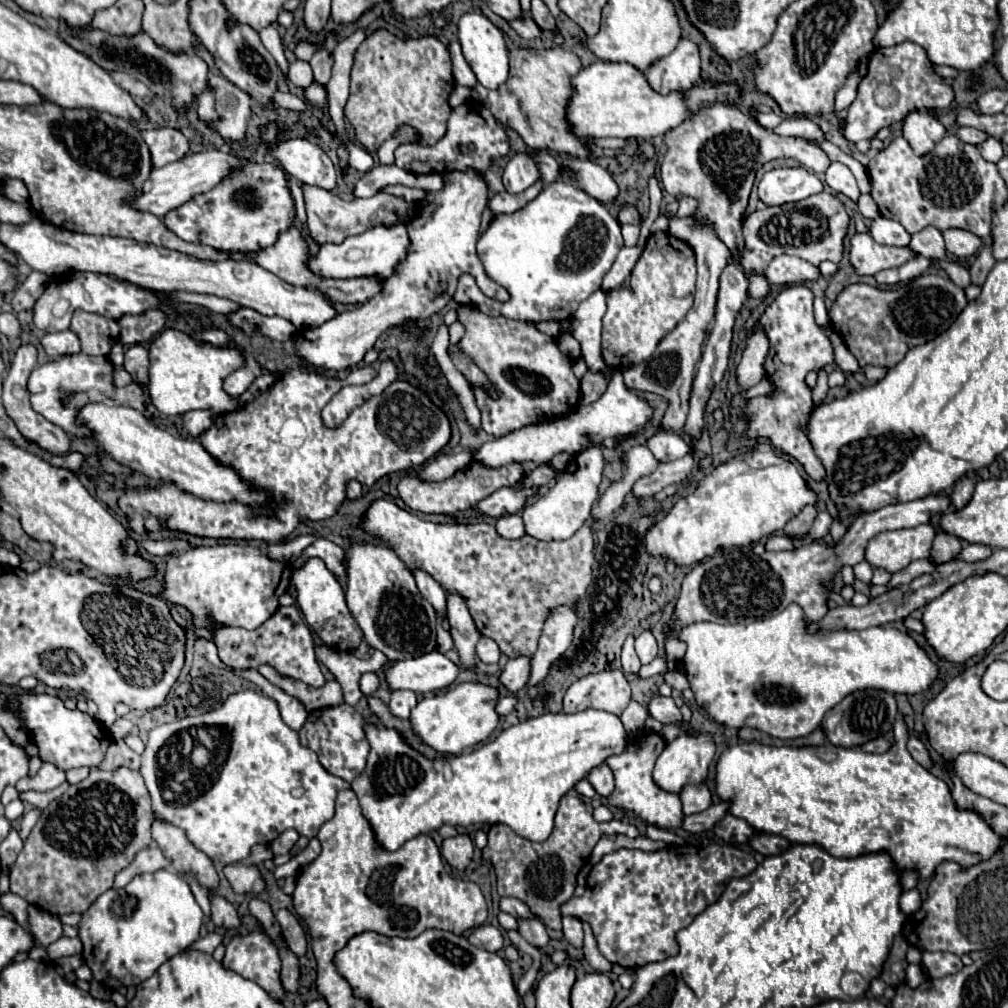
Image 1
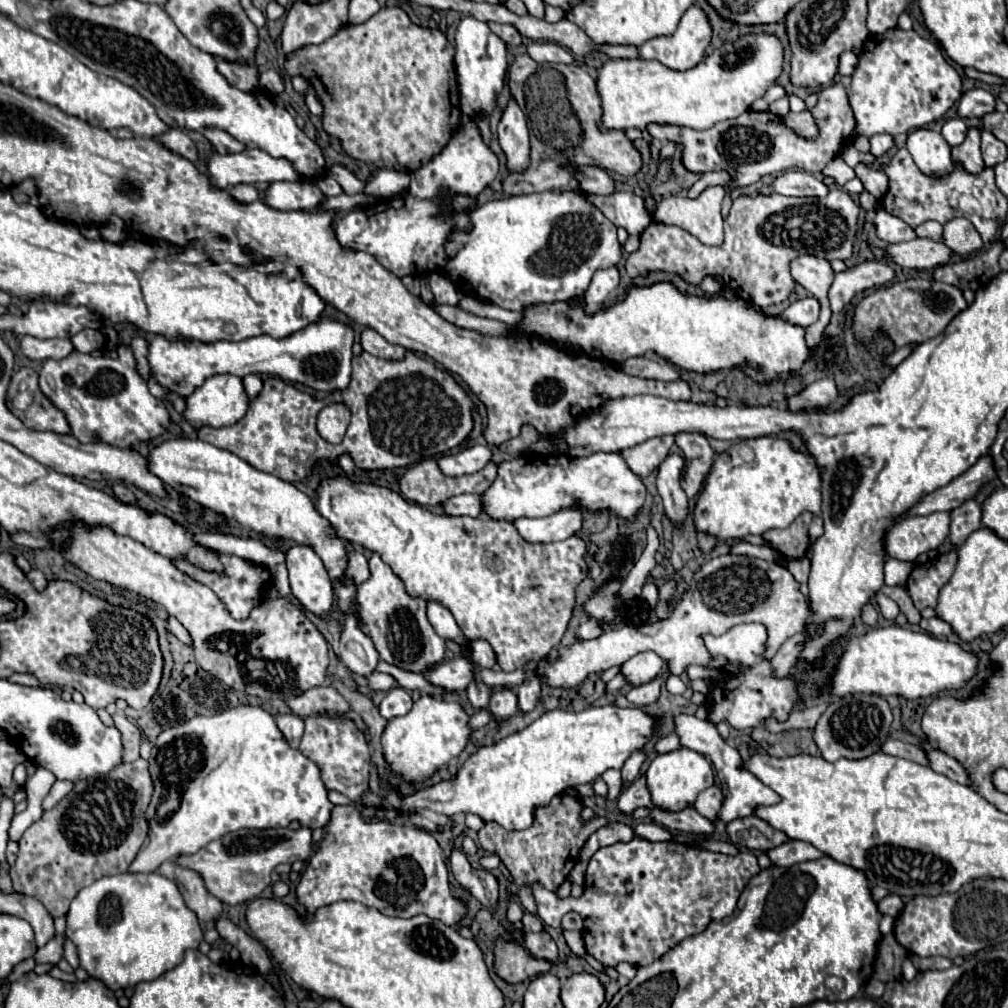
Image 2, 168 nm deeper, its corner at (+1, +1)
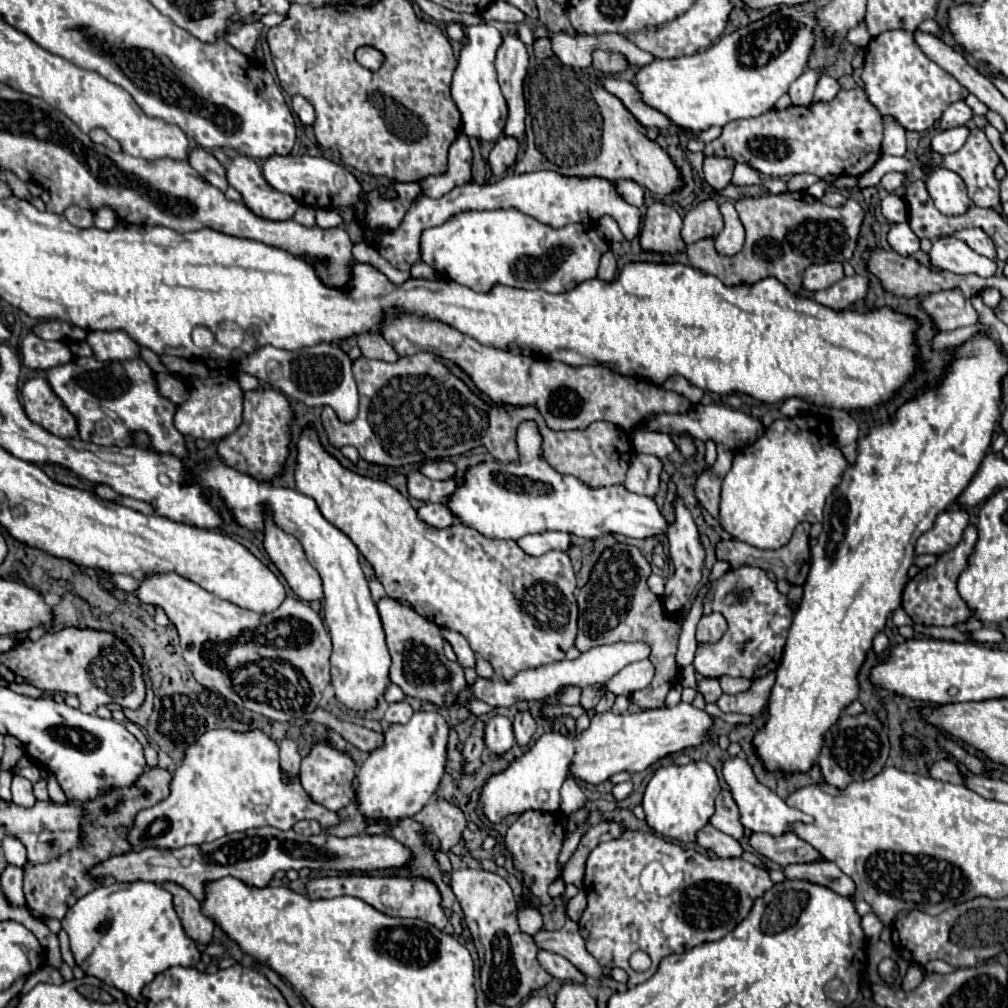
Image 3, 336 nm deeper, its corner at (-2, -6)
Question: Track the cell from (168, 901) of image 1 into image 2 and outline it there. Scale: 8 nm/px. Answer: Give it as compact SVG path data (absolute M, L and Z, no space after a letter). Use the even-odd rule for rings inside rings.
M121 873L113 877L101 877L93 885L81 889L67 911L65 935L75 943L81 967L113 991L157 979L165 971L177 967L187 949L197 949L203 941L197 915L185 907L177 885L159 873Z

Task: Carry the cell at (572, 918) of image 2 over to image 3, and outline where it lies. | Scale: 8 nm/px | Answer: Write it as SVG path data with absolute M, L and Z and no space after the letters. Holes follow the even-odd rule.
M578 892L574 898L568 900L568 916L578 922L582 912L584 912L584 906L586 906L586 894L584 892Z

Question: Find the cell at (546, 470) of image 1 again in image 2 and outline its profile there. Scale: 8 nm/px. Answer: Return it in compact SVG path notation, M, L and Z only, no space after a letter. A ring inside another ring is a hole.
M593 453L589 457L525 455L497 465L497 479L481 493L481 505L491 519L501 521L547 517L569 507L589 513L609 511L631 521L643 509L645 495L647 489L643 481L627 467L621 453Z

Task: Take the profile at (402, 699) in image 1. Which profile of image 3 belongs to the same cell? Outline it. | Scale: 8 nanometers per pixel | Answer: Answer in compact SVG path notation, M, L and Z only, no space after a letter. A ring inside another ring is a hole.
M406 700L394 702L394 704L388 706L388 710L384 714L384 722L386 724L404 724L404 722L408 722L412 718L412 714L414 714L414 710Z

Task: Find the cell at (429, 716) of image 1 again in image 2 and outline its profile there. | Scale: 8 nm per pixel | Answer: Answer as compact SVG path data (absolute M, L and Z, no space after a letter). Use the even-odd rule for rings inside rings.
M421 695L407 715L387 721L381 735L383 757L389 771L399 775L405 783L425 783L427 777L431 777L437 769L447 767L449 761L465 749L469 735L467 713L459 703L447 703L431 695Z

